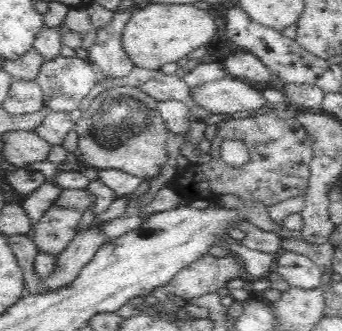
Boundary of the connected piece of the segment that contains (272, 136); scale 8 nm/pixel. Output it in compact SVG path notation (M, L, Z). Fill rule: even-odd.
M275 106L273 111L258 113L246 118L239 118L215 123L216 135L211 140L212 159L205 164L189 164L183 172L177 174L172 180L174 190L186 201L198 199L217 201L222 195L232 194L238 196L246 203L260 202L266 208L281 203L287 199L304 196L308 191L310 170L309 165L313 158L313 139L308 135L304 126L298 121L298 109L293 106ZM225 139L239 139L249 151L249 161L239 167L229 166L220 157L220 144Z

